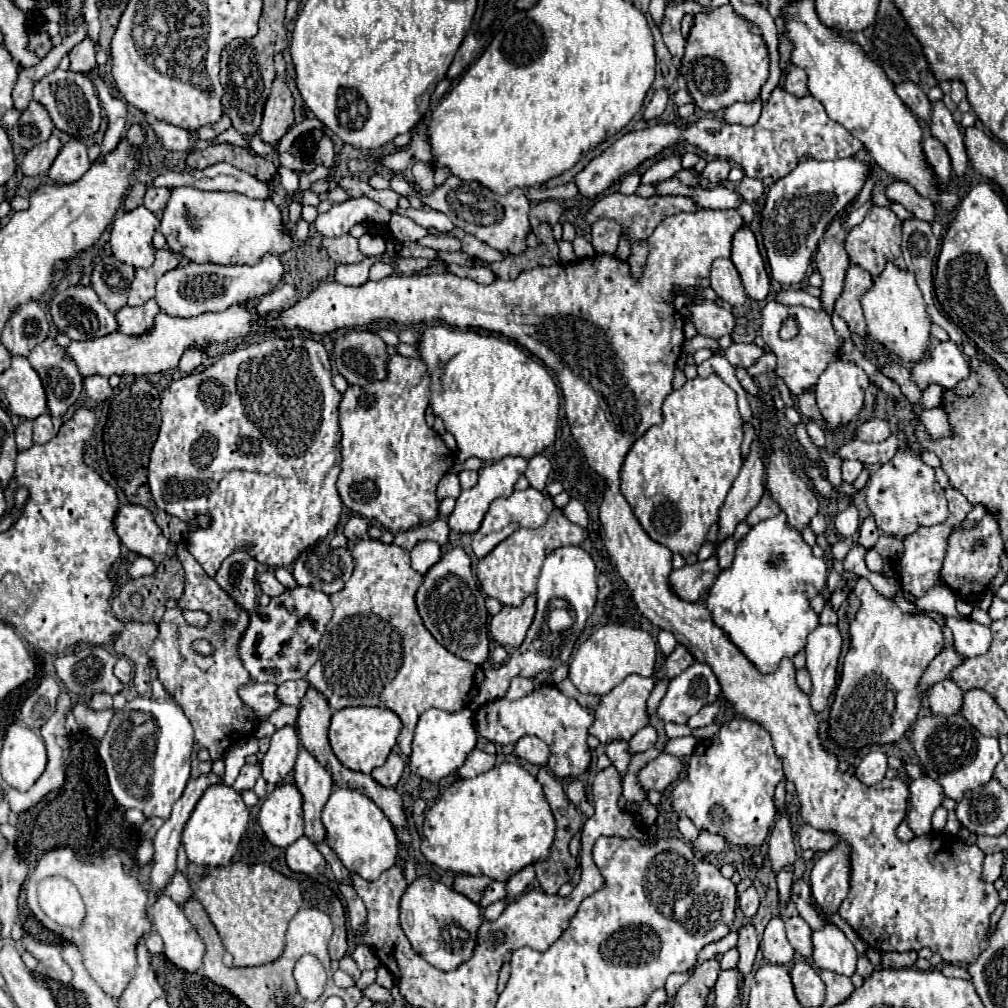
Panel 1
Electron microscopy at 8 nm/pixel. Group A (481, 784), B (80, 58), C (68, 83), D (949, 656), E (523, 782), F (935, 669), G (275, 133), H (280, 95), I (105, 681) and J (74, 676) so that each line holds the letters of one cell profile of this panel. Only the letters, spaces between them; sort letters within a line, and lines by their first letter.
A E
B
C
D F
G H
I J

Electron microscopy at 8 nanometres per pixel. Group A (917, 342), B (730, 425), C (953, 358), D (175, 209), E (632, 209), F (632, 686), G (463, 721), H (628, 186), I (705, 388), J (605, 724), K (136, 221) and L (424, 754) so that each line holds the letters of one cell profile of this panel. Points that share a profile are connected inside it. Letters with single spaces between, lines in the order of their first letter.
A
B I
C
D
E
F J
G L
H
K

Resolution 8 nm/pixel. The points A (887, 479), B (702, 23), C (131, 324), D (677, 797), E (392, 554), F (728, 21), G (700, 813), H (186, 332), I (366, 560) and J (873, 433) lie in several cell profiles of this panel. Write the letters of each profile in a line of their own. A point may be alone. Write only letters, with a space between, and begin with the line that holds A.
A
B F
C
D G
E I
H
J

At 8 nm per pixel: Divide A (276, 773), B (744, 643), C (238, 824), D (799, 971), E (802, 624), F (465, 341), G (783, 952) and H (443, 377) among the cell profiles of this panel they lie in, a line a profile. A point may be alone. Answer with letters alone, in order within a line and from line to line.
A
B E
C
D
F H
G

